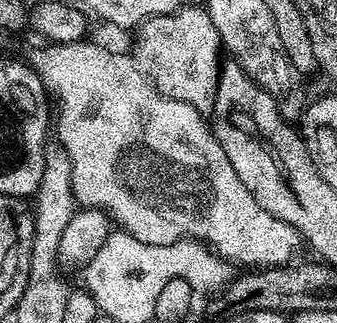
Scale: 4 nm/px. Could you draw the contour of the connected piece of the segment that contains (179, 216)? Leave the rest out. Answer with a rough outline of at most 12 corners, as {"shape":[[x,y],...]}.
{"shape":[[46,42],[83,208],[234,266],[303,247],[133,55]]}

